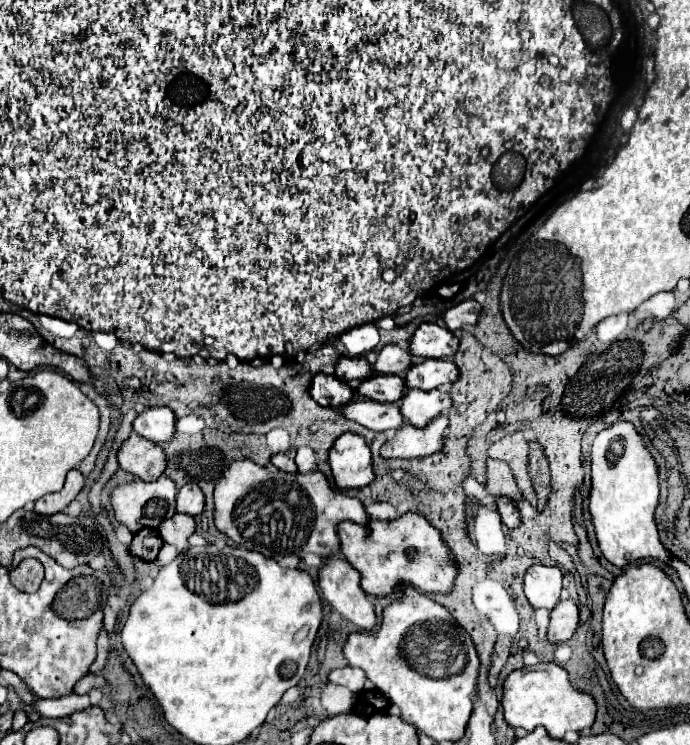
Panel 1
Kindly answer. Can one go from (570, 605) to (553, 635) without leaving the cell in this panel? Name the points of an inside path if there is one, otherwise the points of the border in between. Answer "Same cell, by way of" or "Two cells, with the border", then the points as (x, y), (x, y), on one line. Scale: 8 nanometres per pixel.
Same cell, by way of (564, 620)

